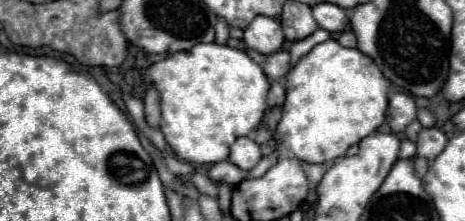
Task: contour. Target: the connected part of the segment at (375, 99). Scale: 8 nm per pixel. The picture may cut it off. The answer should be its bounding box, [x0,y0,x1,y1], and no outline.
[276,38,390,162]

